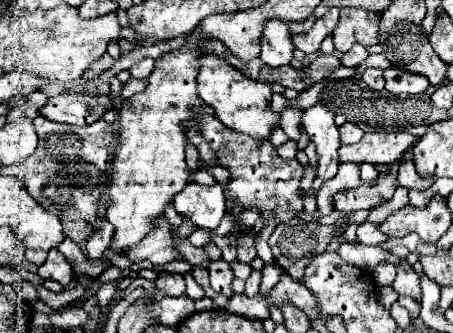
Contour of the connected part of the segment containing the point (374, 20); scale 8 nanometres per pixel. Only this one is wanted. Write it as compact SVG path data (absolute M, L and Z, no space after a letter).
M342 9L340 21L332 33L336 51L346 53L354 43L360 43L364 47L378 43L378 23L380 15L372 15L370 11Z

